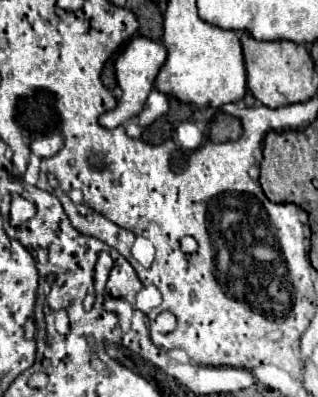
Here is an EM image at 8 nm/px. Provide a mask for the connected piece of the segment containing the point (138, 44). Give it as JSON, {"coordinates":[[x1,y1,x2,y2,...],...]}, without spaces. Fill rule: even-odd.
{"coordinates":[[134,36,126,46,124,50,118,54,116,62,114,62,114,70,116,70,116,80,118,80,118,86,122,88,122,98,118,102,118,106,106,114,102,114,100,118,100,124,104,128,116,128,128,120,132,120,134,116,138,116,144,108,144,102,150,94,150,90,154,88,154,78,160,70,160,66,164,64,166,60,166,48,162,42,154,42,150,38,144,38,144,36]]}

